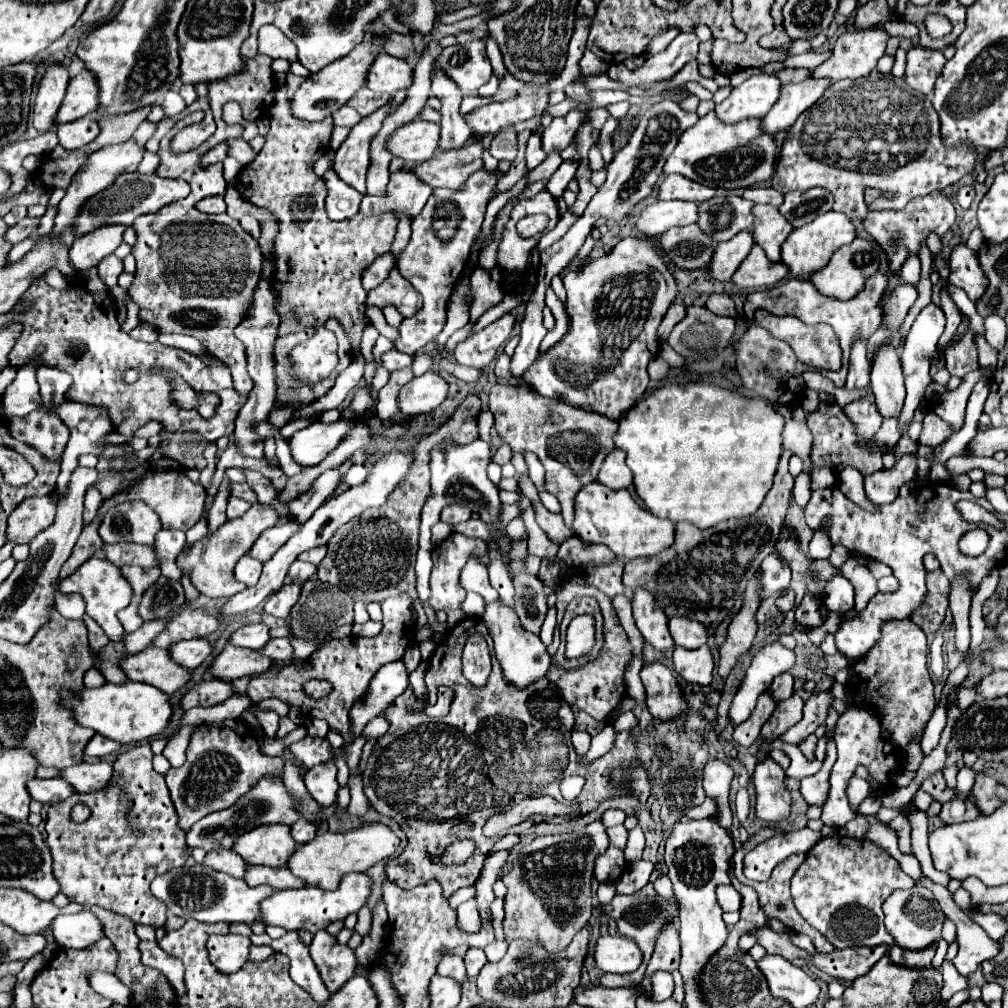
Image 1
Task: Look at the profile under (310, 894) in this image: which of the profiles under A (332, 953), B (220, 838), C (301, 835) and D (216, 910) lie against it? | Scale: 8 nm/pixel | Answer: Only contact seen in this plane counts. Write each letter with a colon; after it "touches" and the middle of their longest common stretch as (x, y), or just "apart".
A: touches (318, 930)
B: apart
C: apart
D: touches (259, 904)

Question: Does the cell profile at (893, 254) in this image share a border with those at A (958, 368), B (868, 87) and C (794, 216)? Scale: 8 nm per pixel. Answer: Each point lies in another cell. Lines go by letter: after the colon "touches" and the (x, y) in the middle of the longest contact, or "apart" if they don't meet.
A: apart
B: touches (907, 203)
C: apart

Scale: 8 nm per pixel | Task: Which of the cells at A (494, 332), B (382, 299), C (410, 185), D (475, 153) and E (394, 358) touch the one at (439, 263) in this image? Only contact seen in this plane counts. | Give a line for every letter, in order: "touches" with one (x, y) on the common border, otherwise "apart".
A: apart
B: touches (414, 289)
C: touches (424, 205)
D: touches (461, 185)
E: touches (403, 351)

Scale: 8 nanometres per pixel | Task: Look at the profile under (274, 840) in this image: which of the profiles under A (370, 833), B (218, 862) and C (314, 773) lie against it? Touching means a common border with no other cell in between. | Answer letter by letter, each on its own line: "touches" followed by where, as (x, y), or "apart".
A: touches (290, 855)
B: touches (239, 856)
C: apart

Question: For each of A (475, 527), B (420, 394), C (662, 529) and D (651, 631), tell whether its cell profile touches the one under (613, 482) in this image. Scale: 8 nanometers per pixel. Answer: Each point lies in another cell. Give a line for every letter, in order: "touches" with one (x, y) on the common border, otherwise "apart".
A: apart
B: apart
C: touches (609, 487)
D: apart

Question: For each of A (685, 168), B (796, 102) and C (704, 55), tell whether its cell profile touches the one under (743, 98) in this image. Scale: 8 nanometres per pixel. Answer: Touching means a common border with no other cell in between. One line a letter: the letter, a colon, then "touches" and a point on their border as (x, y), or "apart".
A: touches (732, 123)
B: touches (774, 103)
C: apart

